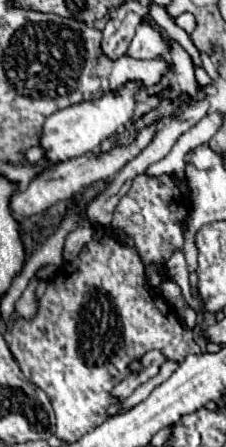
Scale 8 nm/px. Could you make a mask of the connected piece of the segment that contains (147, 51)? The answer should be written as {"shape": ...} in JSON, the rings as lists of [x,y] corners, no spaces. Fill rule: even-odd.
{"shape":[[[142,22],[142,26],[138,26],[128,54],[132,58],[160,58],[160,56],[168,56],[170,54],[170,40],[164,38],[150,22]]]}

